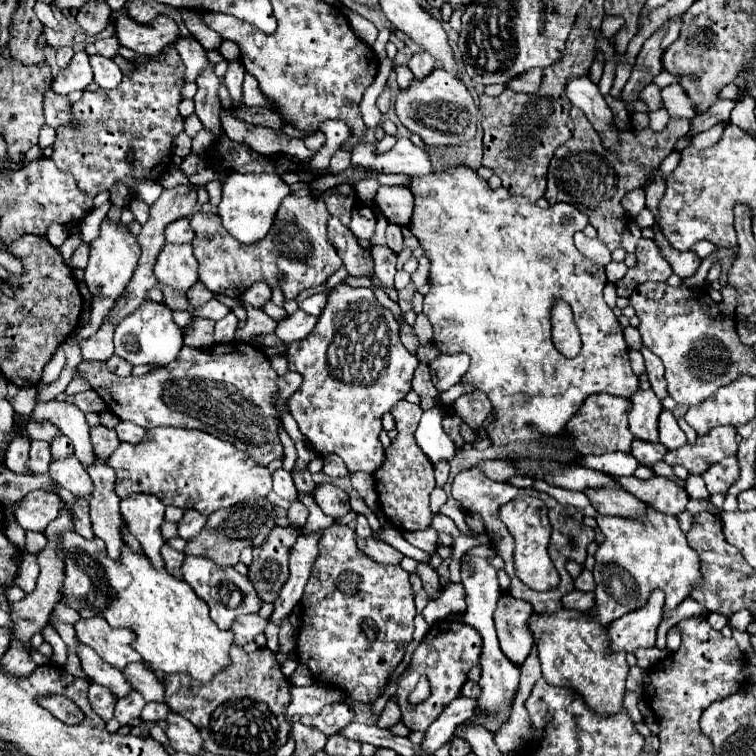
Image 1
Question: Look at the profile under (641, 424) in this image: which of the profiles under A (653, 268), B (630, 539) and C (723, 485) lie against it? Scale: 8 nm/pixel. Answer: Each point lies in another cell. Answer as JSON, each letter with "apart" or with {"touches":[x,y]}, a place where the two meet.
{"A":"apart","B":"apart","C":"apart"}

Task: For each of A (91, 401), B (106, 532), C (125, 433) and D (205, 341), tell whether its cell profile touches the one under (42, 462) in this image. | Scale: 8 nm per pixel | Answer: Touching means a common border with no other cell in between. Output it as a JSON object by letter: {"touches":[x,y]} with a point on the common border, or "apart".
{"A":"apart","B":"apart","C":"apart","D":"apart"}

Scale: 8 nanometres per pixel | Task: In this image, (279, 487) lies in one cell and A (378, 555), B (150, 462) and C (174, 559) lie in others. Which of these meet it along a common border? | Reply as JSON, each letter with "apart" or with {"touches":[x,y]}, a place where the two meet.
{"A":"apart","B":{"touches":[272,481]},"C":"apart"}

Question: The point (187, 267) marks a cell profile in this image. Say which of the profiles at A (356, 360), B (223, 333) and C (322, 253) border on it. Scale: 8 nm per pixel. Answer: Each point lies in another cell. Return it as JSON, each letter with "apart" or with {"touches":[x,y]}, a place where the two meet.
{"A":"apart","B":"apart","C":{"touches":[197,262]}}

